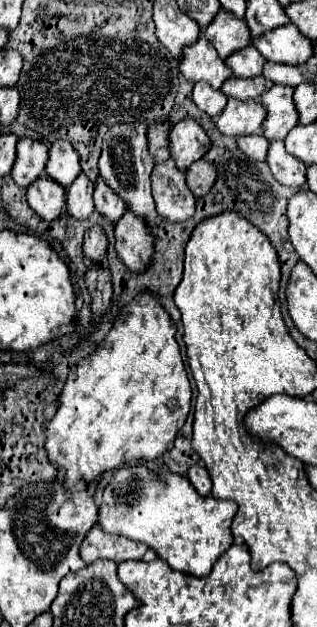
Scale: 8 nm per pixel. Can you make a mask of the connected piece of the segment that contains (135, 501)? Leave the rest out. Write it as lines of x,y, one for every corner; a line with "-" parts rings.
143,461
123,465
115,469
113,479
103,491
99,525
105,533
123,535
127,539
147,543
163,561
167,561
177,571
205,577
209,575
215,561
233,545
231,521
237,511
237,505
233,501
201,497
209,493
211,477
203,465
189,467
187,477
159,473
153,481
147,481
147,467

